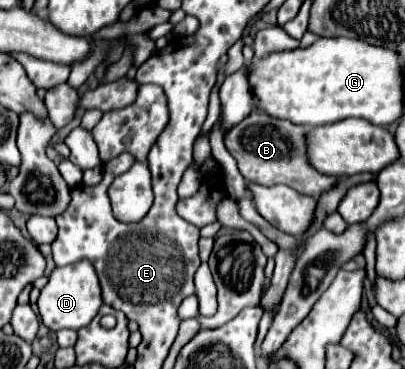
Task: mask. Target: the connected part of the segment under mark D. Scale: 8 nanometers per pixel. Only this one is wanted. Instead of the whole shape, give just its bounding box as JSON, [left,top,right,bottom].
[38,261,102,331]

